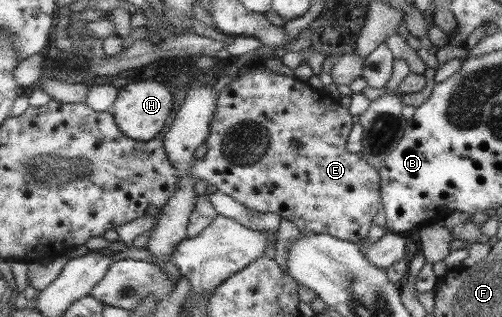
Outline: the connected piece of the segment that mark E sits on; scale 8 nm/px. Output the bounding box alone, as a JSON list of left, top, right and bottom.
[189,67,380,244]

